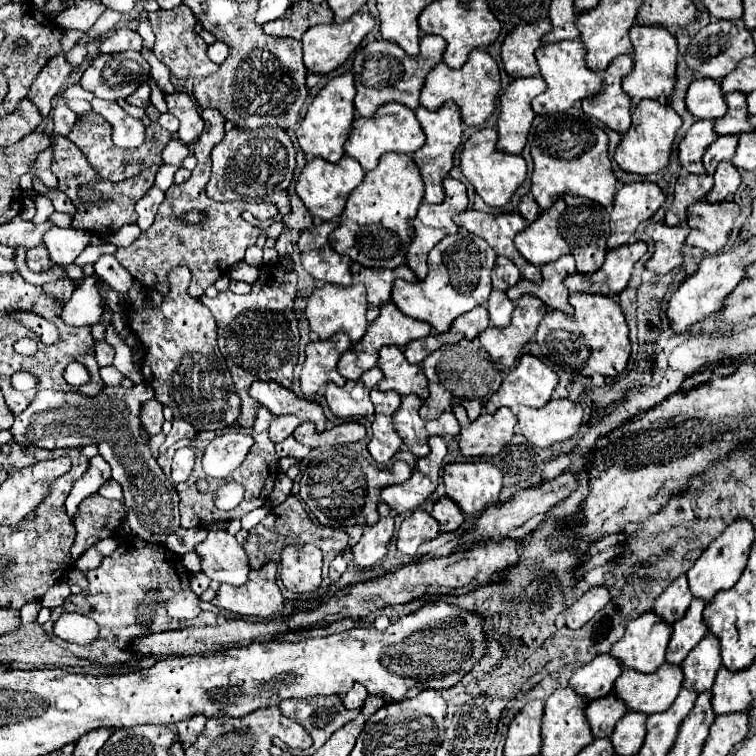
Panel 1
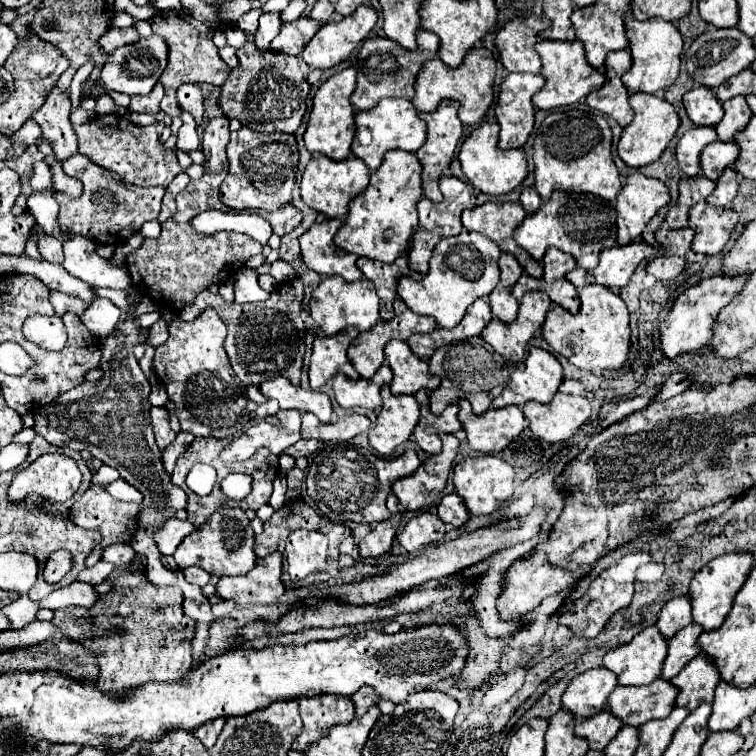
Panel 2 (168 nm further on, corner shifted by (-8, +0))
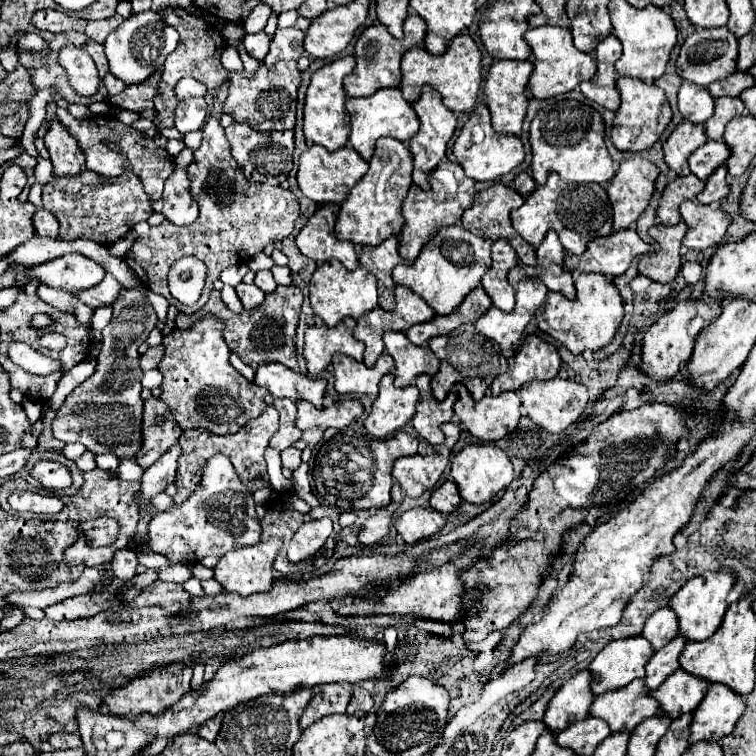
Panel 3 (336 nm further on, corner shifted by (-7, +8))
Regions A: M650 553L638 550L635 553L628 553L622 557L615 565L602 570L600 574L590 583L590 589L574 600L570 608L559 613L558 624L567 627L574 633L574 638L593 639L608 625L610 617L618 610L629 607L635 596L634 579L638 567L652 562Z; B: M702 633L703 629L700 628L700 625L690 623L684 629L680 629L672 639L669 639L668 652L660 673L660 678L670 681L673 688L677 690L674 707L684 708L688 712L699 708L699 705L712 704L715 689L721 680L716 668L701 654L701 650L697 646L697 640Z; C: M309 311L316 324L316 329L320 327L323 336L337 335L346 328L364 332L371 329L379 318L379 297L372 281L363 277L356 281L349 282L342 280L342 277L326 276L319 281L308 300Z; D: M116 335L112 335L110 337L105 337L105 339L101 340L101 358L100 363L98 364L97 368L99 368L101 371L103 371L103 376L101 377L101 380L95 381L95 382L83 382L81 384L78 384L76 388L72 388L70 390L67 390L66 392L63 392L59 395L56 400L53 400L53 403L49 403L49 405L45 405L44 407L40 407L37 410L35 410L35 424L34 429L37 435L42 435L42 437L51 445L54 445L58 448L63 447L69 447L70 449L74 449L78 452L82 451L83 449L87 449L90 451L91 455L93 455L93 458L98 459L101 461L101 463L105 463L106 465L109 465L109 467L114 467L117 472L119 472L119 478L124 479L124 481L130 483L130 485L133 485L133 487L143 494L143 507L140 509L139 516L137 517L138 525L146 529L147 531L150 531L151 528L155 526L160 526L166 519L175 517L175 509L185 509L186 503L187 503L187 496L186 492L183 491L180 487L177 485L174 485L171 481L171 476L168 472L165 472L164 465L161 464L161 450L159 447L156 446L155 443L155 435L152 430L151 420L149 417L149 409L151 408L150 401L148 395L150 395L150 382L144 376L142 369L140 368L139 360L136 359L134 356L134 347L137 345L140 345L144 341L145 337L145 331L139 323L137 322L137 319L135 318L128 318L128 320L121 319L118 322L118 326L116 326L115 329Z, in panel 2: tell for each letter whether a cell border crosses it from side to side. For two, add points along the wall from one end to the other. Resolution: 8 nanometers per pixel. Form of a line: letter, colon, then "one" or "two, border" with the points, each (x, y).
A: one
B: two, border (700, 654), (698, 653), (694, 656), (669, 680)
C: one
D: one

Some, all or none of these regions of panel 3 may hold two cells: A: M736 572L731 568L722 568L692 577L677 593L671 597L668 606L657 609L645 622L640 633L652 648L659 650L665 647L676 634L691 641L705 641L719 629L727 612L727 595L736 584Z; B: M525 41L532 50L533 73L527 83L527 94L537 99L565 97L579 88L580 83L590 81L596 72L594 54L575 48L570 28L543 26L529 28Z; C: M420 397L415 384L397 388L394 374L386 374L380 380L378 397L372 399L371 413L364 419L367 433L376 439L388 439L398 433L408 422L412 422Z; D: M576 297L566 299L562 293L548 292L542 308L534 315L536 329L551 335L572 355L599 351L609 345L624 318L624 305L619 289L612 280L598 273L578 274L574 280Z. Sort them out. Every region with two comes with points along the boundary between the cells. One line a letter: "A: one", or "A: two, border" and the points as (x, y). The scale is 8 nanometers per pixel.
A: two, border (668, 605), (677, 618), (677, 632)
B: one
C: one
D: one

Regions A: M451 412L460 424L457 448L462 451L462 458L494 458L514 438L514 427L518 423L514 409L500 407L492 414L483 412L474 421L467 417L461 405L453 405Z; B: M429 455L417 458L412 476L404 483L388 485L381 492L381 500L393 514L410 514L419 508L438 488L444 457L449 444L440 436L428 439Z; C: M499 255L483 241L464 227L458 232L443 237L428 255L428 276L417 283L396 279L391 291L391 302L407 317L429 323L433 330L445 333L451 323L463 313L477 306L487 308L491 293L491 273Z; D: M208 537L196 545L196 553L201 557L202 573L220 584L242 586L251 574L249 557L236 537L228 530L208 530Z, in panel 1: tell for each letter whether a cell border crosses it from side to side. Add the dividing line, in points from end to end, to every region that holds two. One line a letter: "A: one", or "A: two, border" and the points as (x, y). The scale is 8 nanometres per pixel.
A: one
B: one
C: one
D: one

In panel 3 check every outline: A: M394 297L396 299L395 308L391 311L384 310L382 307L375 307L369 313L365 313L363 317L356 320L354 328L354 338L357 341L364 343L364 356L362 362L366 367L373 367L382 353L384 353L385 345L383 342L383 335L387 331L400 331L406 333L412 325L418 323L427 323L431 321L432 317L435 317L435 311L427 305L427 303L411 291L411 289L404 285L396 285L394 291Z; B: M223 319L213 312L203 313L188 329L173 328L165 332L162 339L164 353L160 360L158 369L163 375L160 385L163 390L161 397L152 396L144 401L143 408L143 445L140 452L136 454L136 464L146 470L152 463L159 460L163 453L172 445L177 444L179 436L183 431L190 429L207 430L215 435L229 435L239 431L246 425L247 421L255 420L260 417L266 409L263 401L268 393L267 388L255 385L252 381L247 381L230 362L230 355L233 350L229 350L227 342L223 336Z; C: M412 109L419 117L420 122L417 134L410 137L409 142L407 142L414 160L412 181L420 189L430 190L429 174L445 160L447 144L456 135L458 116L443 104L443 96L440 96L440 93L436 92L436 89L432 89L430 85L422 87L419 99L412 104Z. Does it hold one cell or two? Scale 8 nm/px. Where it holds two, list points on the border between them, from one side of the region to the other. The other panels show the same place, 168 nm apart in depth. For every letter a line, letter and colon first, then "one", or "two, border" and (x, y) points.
A: one
B: two, border (160, 397), (176, 423), (183, 430)
C: one

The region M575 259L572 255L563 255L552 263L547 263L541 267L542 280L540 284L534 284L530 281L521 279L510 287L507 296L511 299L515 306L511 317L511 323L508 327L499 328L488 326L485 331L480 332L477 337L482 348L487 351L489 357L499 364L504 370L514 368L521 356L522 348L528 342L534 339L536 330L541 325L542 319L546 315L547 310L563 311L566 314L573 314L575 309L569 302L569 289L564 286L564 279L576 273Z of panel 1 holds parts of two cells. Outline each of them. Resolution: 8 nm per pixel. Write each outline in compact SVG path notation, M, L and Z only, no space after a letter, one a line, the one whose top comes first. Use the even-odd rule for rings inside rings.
M563 255L556 261L541 267L543 281L540 284L521 279L516 285L508 289L507 296L516 302L524 295L533 295L538 297L549 310L573 314L575 309L569 302L570 292L564 286L564 279L576 272L574 256Z
M524 295L514 302L514 312L508 327L488 326L477 337L489 357L504 370L514 368L522 348L534 339L547 308L538 297Z

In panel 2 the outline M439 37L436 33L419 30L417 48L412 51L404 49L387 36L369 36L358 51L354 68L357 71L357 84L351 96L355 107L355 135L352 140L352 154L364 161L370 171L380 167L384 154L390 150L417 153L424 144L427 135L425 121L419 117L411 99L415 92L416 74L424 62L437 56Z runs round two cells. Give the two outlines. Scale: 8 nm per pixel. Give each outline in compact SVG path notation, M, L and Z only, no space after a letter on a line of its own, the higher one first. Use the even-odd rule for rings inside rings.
M419 30L417 34L417 48L412 51L404 49L387 36L369 36L358 51L357 62L354 68L357 71L357 84L351 96L351 103L358 111L368 111L378 104L382 98L404 98L411 100L414 90L416 74L424 62L437 56L439 37L436 33Z
M382 98L368 111L355 110L355 135L352 140L352 154L364 161L370 171L380 167L384 154L390 150L401 150L417 153L424 144L427 135L425 121L419 117L419 112L411 100L404 98Z

